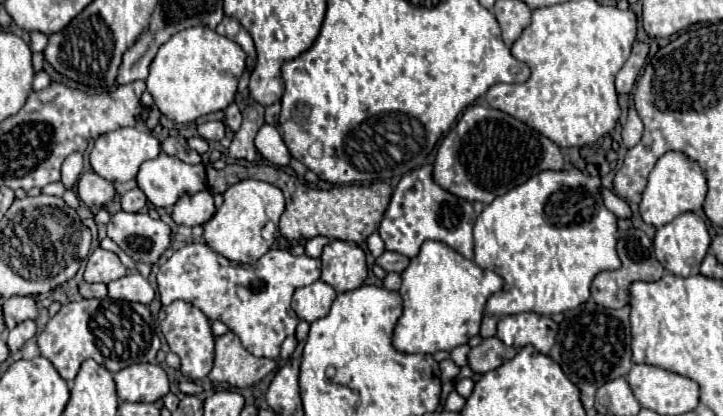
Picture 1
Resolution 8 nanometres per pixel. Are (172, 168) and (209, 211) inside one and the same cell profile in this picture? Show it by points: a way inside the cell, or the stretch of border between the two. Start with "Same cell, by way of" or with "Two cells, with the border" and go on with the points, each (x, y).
Two cells, with the border (170, 211), (175, 206), (175, 203), (177, 203), (179, 199), (184, 198), (185, 195), (196, 195), (197, 193), (199, 193), (199, 191), (208, 190)

